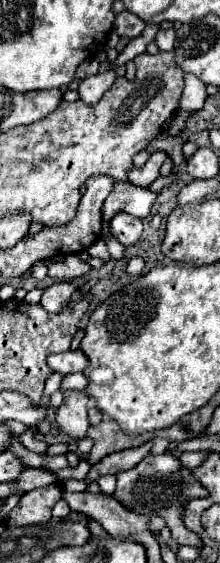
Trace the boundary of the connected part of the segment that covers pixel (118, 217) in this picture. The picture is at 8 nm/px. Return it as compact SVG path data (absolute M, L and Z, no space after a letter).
M116 213L110 221L110 231L122 245L132 245L142 235L142 219L128 213Z

